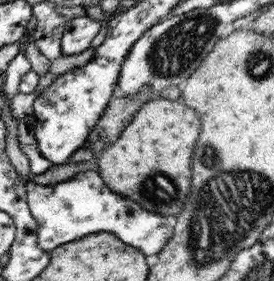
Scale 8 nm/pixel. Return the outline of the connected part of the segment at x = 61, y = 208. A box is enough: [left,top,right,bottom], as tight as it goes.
[28,170,175,257]

